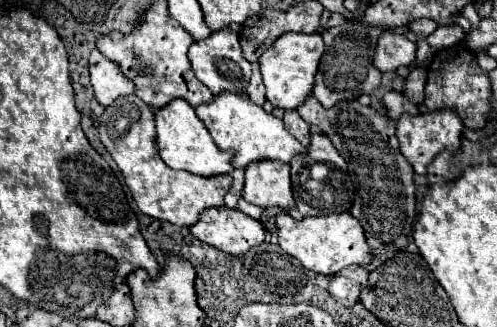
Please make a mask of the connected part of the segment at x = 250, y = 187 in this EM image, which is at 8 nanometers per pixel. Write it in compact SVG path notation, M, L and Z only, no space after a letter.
M255 162L255 166L247 166L243 198L261 208L277 206L285 212L291 210L295 198L291 192L289 164Z

